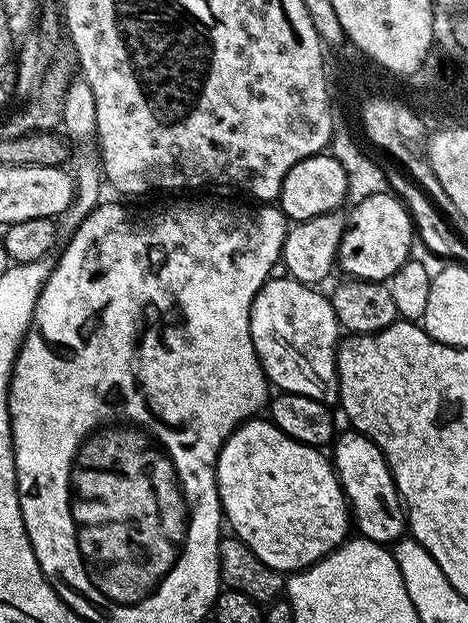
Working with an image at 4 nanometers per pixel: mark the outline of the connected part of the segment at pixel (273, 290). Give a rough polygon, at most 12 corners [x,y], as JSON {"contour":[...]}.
{"contour":[[271,277],[249,314],[278,392],[338,402],[328,294]]}

